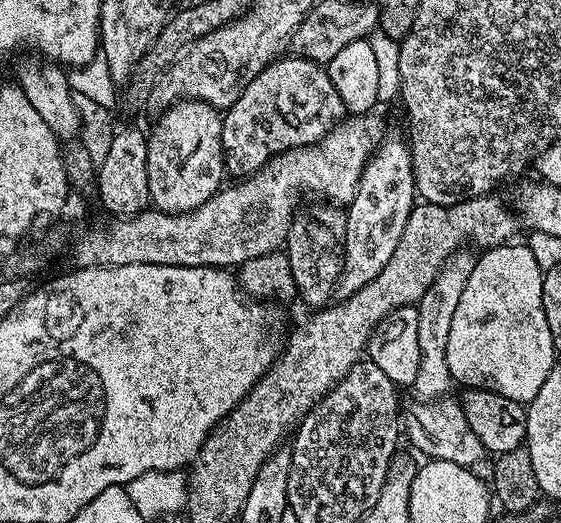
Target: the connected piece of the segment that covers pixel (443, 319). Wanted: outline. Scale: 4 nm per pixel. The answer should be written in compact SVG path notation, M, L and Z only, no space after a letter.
M462 247L447 258L445 265L438 271L437 277L425 291L416 304L417 317L417 345L421 348L420 364L417 367L417 377L411 382L410 390L415 391L416 400L436 401L444 398L447 391L453 387L453 380L449 373L447 357L450 326L453 325L454 310L461 299L462 290L469 281L469 276L476 267L478 256L469 251L470 248Z

